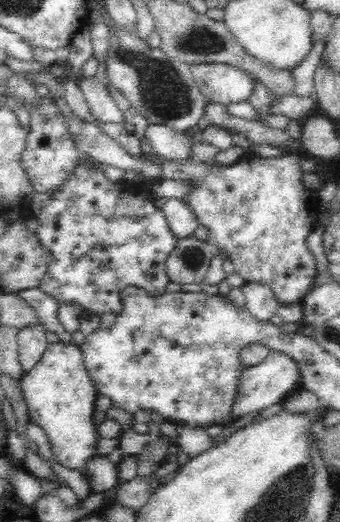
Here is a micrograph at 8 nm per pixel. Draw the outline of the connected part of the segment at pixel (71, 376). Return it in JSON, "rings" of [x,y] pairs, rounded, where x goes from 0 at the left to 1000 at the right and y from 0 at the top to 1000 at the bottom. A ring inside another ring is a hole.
{"rings":[[[212,651],[141,659],[115,692],[56,728],[88,808],[132,824],[174,887],[232,900],[238,887],[282,868],[291,837],[276,805],[291,753],[250,699],[235,659]]]}

